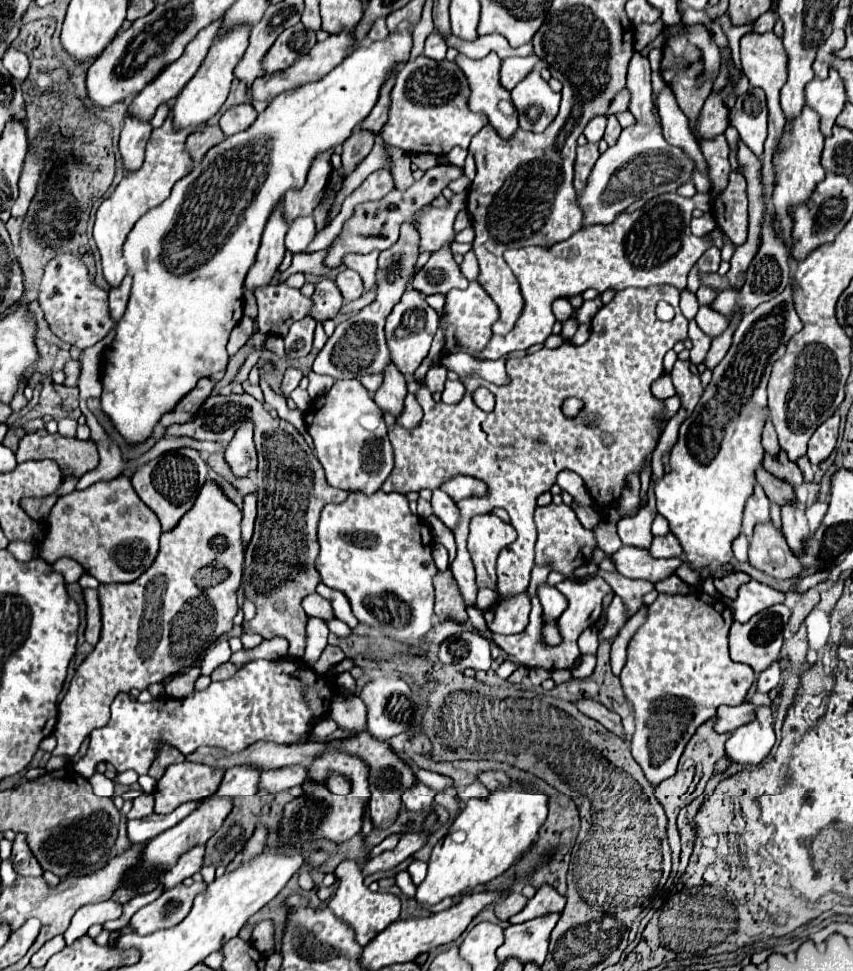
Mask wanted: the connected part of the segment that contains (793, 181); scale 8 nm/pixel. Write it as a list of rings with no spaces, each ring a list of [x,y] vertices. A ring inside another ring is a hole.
[[[807,105],[804,106],[793,125],[791,122],[785,124],[780,146],[776,149],[773,158],[776,166],[776,188],[772,194],[772,204],[774,204],[784,238],[792,238],[790,236],[792,226],[794,226],[794,218],[790,216],[792,206],[800,206],[802,202],[808,202],[808,198],[814,194],[816,184],[822,182],[826,176],[826,170],[820,164],[824,139],[825,137],[820,132],[820,117]],[[810,162],[814,162],[814,164],[810,164]]]

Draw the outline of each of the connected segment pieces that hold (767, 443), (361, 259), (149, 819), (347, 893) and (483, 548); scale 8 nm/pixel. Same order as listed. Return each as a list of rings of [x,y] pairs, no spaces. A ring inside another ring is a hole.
[[[766,422],[766,426],[764,426],[764,432],[762,432],[762,444],[764,444],[764,450],[766,450],[772,458],[778,458],[778,444],[770,440],[770,422]]]
[[[378,250],[370,254],[346,254],[342,266],[356,270],[364,278],[364,286],[370,288],[376,284],[376,264],[378,264]]]
[[[202,800],[200,802],[186,802],[184,806],[178,806],[172,814],[166,814],[166,816],[152,814],[152,816],[146,816],[140,820],[128,820],[128,838],[138,844],[148,842],[148,840],[156,838],[156,834],[176,826],[180,820],[184,820],[188,814],[192,814],[192,810],[196,810],[200,804],[202,804]]]
[[[344,860],[336,868],[336,876],[342,880],[340,888],[336,890],[334,898],[330,900],[328,908],[334,912],[336,918],[340,918],[344,924],[348,924],[354,930],[354,938],[360,946],[366,946],[380,930],[384,930],[388,924],[398,920],[400,916],[400,898],[394,894],[384,892],[370,892],[364,886],[364,876],[354,860]]]
[[[480,514],[470,520],[468,552],[472,556],[477,587],[497,589],[496,556],[514,538],[516,530],[512,524],[502,522],[494,514]]]

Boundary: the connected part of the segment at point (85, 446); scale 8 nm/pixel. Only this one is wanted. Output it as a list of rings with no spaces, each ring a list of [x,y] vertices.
[[[38,430],[34,434],[26,434],[18,446],[18,462],[26,460],[42,460],[52,458],[64,470],[64,476],[74,474],[82,476],[84,472],[96,468],[98,450],[94,440],[78,440],[64,438],[60,434],[50,434],[48,430]]]

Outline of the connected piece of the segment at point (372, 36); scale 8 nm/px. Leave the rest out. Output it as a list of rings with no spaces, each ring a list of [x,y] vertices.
[[[376,20],[374,22],[374,26],[372,26],[372,30],[370,30],[370,34],[368,34],[368,42],[378,42],[378,40],[382,40],[382,38],[386,38],[390,32],[388,32],[388,28],[386,28],[386,20]]]

